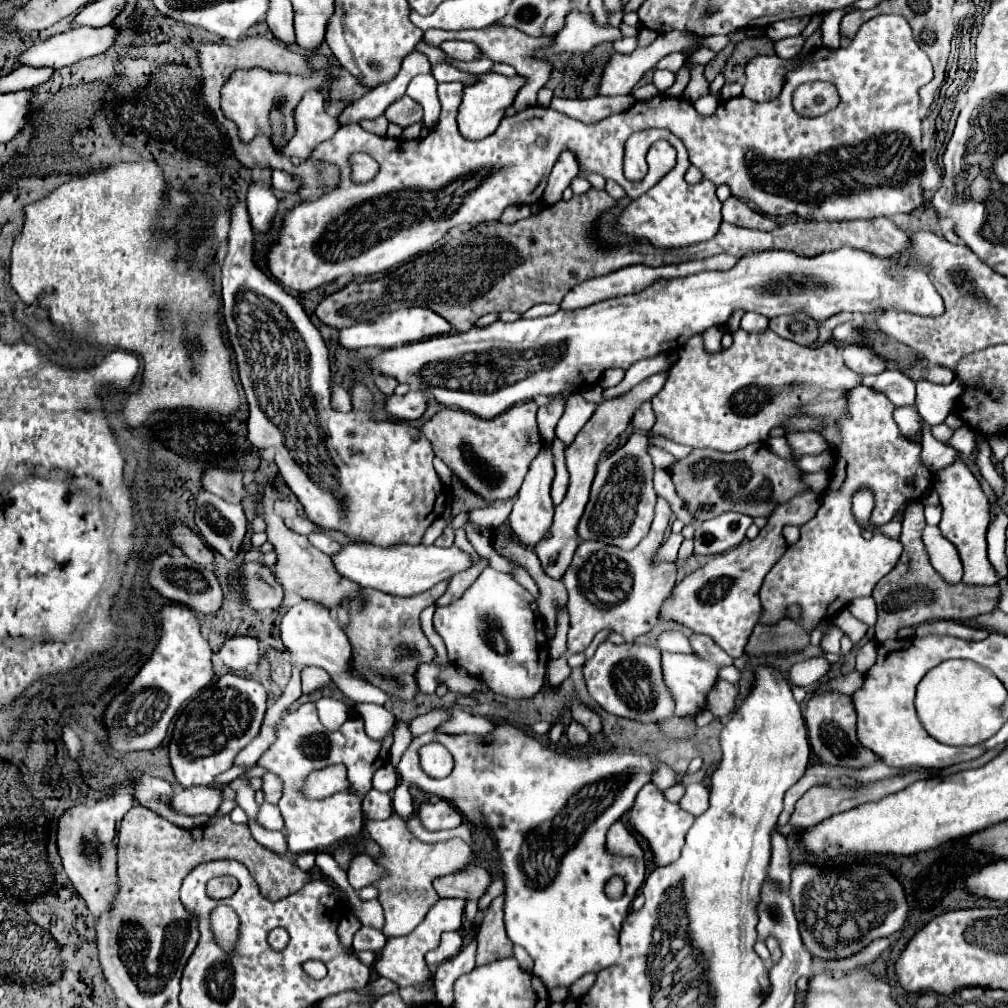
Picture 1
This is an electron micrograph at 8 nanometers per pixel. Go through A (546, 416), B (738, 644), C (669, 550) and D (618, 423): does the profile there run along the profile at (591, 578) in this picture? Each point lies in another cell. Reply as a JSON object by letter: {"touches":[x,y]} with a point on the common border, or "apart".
{"A":"apart","B":{"touches":[665,599]},"C":{"touches":[661,560]},"D":{"touches":[571,560]}}

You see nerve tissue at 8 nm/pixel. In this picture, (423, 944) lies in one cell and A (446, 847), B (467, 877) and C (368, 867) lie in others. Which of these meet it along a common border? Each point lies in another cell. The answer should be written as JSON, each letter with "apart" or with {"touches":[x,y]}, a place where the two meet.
{"A":{"touches":[423,919]},"B":{"touches":[450,897]},"C":"apart"}

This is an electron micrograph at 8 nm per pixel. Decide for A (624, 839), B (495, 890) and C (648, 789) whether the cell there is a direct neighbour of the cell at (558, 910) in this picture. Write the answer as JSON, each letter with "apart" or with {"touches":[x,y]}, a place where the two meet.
{"A":{"touches":[614,853]},"B":{"touches":[504,885]},"C":{"touches":[636,795]}}

